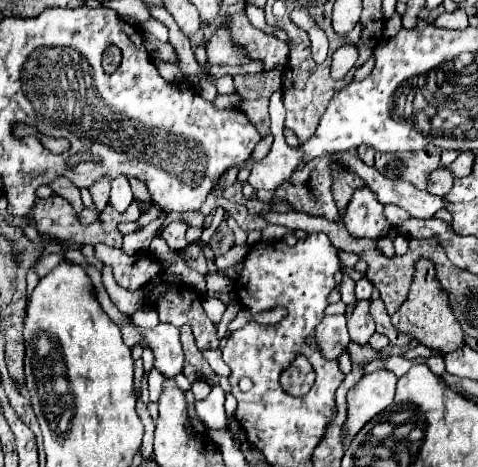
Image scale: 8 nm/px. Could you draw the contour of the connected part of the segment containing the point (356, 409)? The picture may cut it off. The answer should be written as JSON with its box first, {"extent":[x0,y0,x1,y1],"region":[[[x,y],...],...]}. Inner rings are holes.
{"extent":[341,369,397,437],"region":[[[387,369],[363,375],[347,393],[347,419],[341,429],[349,437],[355,437],[367,421],[383,413],[393,403],[395,385],[397,377]]]}

